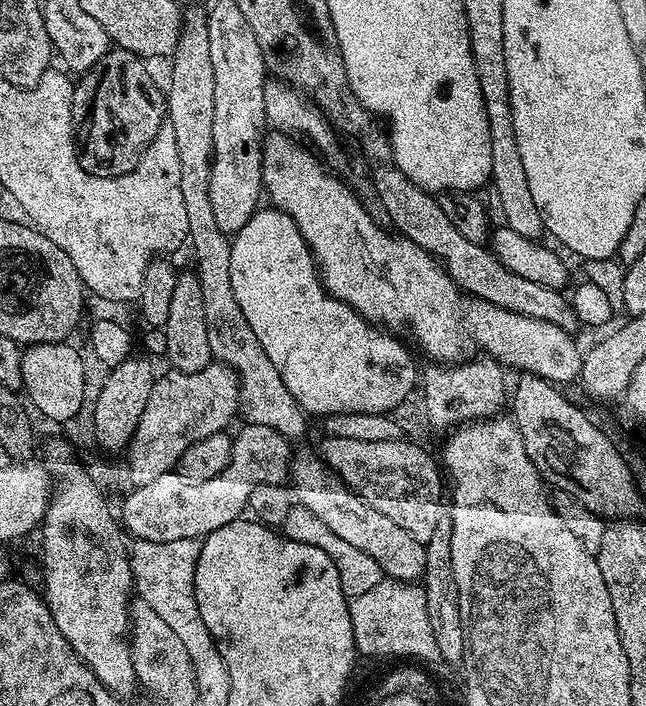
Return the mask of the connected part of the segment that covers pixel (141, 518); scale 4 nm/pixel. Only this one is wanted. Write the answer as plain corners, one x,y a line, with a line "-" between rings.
245,423
240,433
232,436
232,461
214,478
206,482
196,482
179,471
173,470
162,474
154,482
141,488
133,488
124,500
124,509
119,509
118,519
129,537
146,542
178,542
179,540
200,540
209,536
214,530
226,526
230,522
241,519
245,515
250,494
259,484
284,484
290,476
290,461
293,449
288,449
289,437
278,434
278,430
270,430
270,426
258,426

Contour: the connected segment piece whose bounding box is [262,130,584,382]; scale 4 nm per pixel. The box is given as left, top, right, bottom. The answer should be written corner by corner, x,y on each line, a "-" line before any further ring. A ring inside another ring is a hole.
276,130
271,134
273,136
265,135
262,140
263,191
267,199
268,196
272,199
269,200
271,207
294,218
294,226
298,226
306,246
312,251
316,268
320,272
320,281
330,295
349,304
363,320
369,320
385,330
409,328
417,346
432,362
455,364
471,357
477,350
483,350
493,360
500,361
501,365
509,369
520,368
521,373
532,372
544,380
575,381
579,377
584,358
582,348
572,341
573,333
554,326
554,322
544,322
542,318
516,314
506,308
499,308
490,302
477,300
476,297
465,294
453,282
447,268
436,257
422,250
422,246
418,246
401,234
393,234
387,227
379,228
372,221
375,220
373,213
369,212
366,205
356,197
352,187
337,173
329,170
323,159
311,147
305,146
299,139
281,131

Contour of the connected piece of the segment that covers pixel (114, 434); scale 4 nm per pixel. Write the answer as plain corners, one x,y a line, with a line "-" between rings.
133,354
126,362
107,369
108,377
105,378
104,385
96,396
96,405
92,408
92,424
96,427
96,440
108,452
120,454
127,449
133,434
136,433
138,422
142,422
146,398
150,398
154,379
153,361
139,355

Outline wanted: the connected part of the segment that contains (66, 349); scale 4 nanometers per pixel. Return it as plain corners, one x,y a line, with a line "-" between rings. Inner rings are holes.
68,342
30,344
21,351
23,395
33,409
36,407
56,424
74,419
84,404
84,360
79,350
70,345

